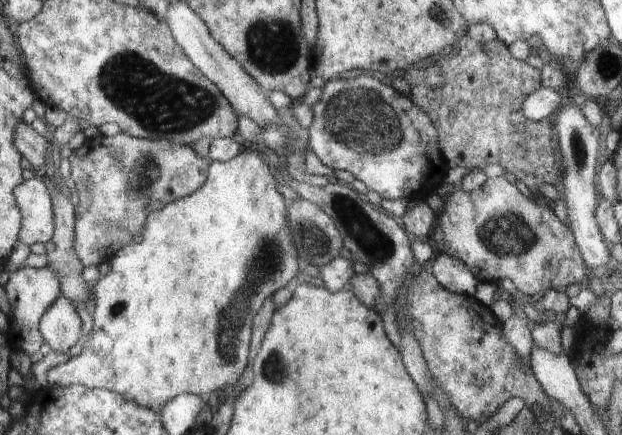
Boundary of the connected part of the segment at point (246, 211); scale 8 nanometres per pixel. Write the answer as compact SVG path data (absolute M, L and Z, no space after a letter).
M242 146L240 153L234 159L225 162L211 161L205 183L193 195L167 203L163 209L149 213L149 229L145 223L145 229L141 235L143 243L130 243L120 248L111 258L111 271L102 277L93 291L91 301L93 330L87 337L87 341L83 343L82 353L63 365L53 366L47 370L46 380L50 387L82 384L89 388L104 388L123 395L129 401L135 401L137 405L157 409L163 405L163 401L167 401L179 393L209 393L209 391L233 385L239 379L243 367L247 365L253 317L263 307L267 297L271 297L277 289L285 287L294 277L302 276L303 268L299 253L293 244L292 230L288 223L286 210L289 203L279 192L278 185L281 181L274 168L267 166L265 158L265 155L254 150L253 146L246 148Z

